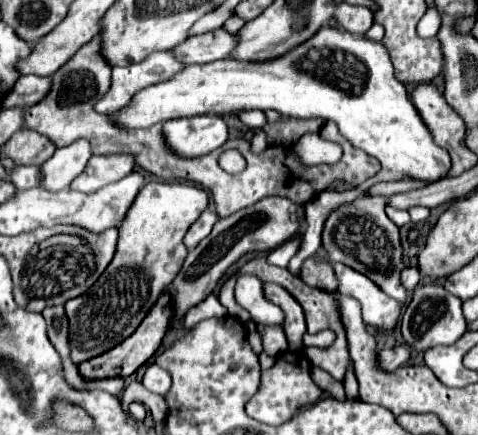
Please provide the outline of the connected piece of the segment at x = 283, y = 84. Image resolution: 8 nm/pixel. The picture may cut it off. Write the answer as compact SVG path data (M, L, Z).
M321 27L315 37L311 37L307 43L295 47L287 55L273 59L271 63L241 63L233 59L219 59L213 63L205 65L187 65L179 73L175 73L171 79L161 81L153 87L145 87L137 91L131 99L129 105L123 109L107 115L111 123L119 129L141 129L141 127L151 127L157 123L165 123L171 119L179 117L193 117L193 115L225 115L225 113L237 113L239 109L275 109L277 113L291 115L291 117L321 117L321 119L331 119L339 125L339 131L351 141L353 147L365 151L367 155L375 157L381 161L381 170L367 180L358 185L355 189L335 193L335 191L321 191L313 201L305 205L305 233L303 233L303 243L299 253L289 261L289 271L293 275L299 273L303 261L317 253L321 247L321 231L323 223L329 215L331 209L335 209L343 201L353 201L355 197L366 195L367 190L375 183L388 181L401 181L401 179L415 179L415 181L437 181L445 177L451 169L451 157L445 149L435 145L429 129L425 127L419 111L415 105L409 101L407 89L401 81L395 79L393 75L393 65L389 59L389 53L385 51L383 43L369 41L365 37L351 35L349 31L341 27Z

